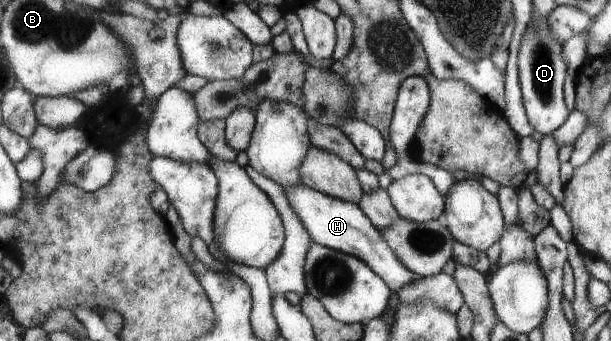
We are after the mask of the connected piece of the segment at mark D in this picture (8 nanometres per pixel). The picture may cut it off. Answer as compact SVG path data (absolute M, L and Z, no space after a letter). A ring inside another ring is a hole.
M535 16L525 26L525 32L521 34L521 42L519 42L519 56L517 56L517 66L519 70L519 80L522 88L522 99L526 108L529 122L533 125L534 130L541 132L543 136L555 132L557 128L565 123L569 118L569 110L567 110L567 102L564 96L564 84L567 78L567 62L561 56L563 45L555 40L555 36L549 30L548 18L539 18L535 20Z

